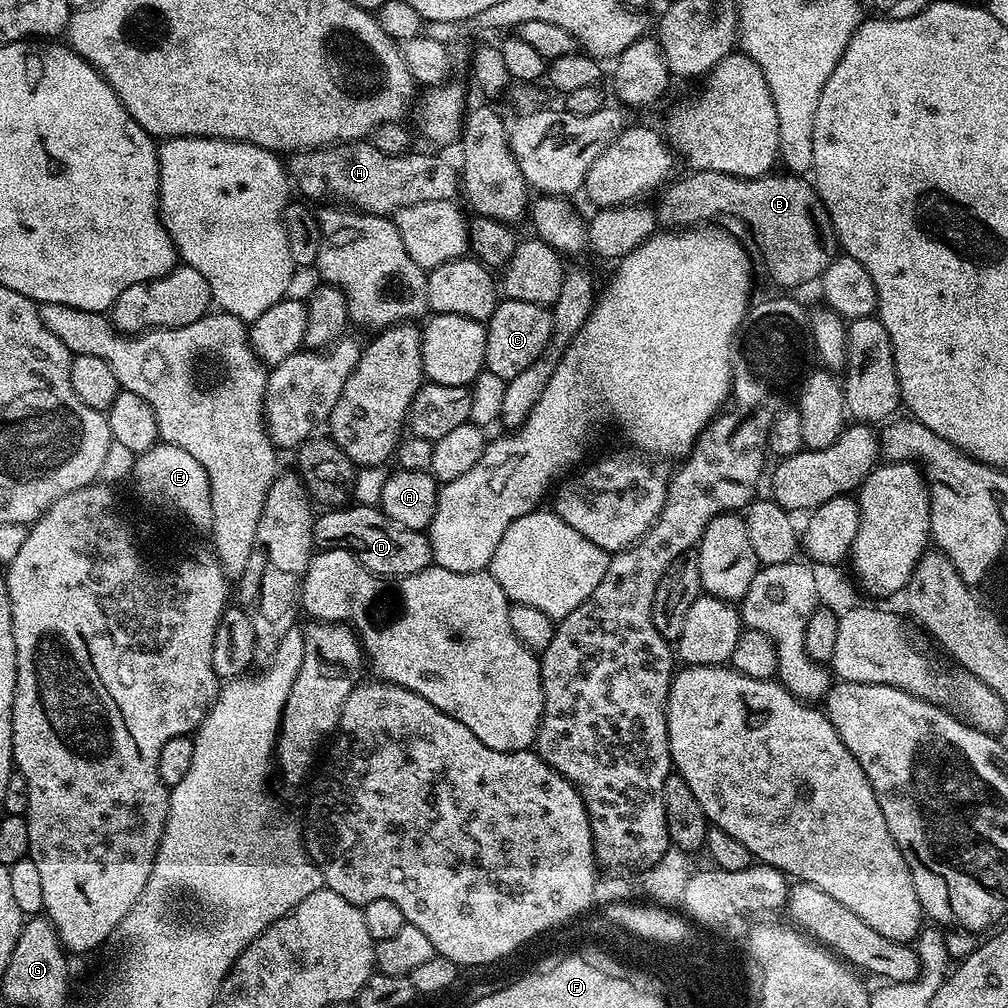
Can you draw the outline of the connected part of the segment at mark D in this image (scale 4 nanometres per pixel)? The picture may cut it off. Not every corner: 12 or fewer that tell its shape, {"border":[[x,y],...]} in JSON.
{"border":[[379,507],[324,510],[317,549],[352,552],[385,578],[433,563],[423,531]]}

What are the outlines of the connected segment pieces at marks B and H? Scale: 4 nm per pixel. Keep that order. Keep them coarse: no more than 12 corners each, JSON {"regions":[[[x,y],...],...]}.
{"regions":[[[803,175],[673,179],[656,223],[745,220],[781,289],[819,281],[834,222]],[[371,142],[293,152],[304,196],[391,217],[456,200],[444,156]]]}

